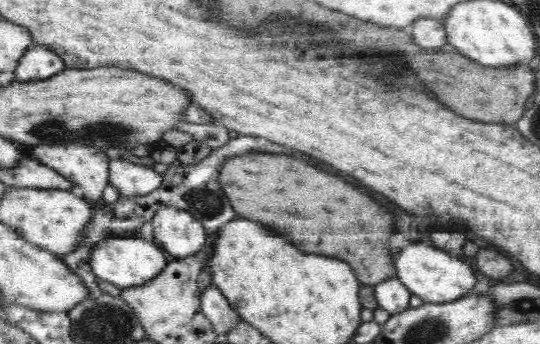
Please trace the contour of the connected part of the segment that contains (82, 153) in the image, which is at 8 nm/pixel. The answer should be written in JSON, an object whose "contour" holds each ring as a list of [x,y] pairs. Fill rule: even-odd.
{"contour":[[[70,141],[61,144],[38,145],[34,148],[32,157],[66,177],[73,184],[72,191],[75,194],[78,193],[92,204],[103,199],[104,188],[109,184],[109,162],[111,161],[106,155],[106,148],[94,148],[93,145]]]}

